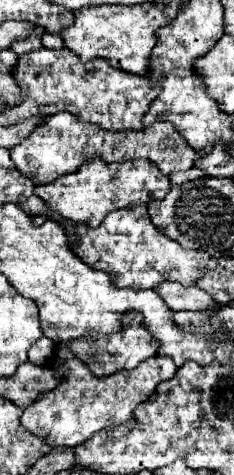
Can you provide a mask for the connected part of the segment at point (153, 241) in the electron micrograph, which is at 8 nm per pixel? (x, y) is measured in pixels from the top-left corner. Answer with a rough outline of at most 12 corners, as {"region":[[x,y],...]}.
{"region":[[146,206],[110,212],[74,254],[116,288],[192,286],[206,252],[160,234]]}

